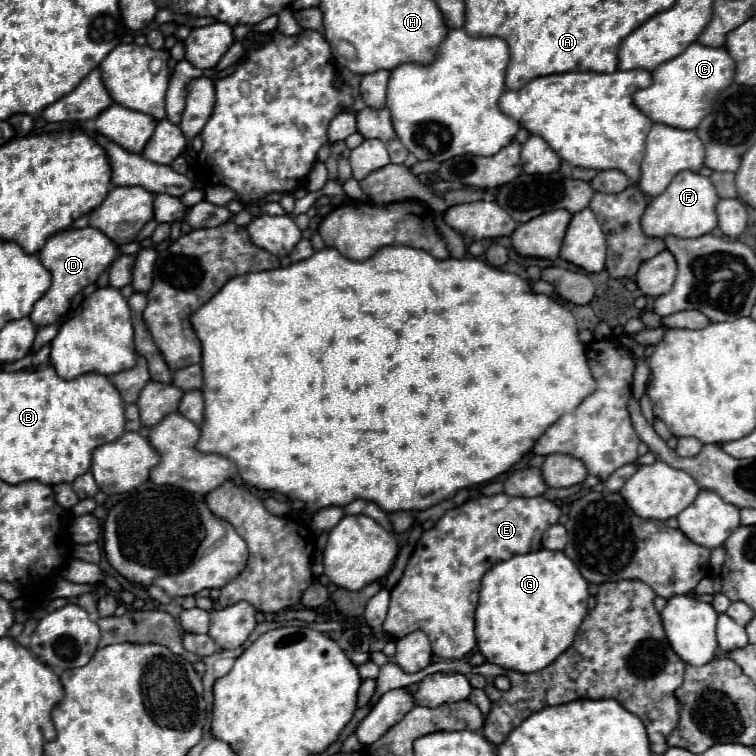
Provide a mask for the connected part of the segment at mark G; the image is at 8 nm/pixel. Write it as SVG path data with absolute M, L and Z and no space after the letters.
M538 550L492 566L480 588L476 608L478 650L486 662L522 674L538 672L566 652L588 614L588 582L564 554Z

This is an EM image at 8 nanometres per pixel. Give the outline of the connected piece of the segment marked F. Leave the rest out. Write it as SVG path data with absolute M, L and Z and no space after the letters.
M680 172L670 186L656 198L650 200L644 216L642 216L642 230L648 236L664 238L664 234L676 234L680 238L698 238L700 234L708 234L716 228L718 216L716 216L716 204L720 196L716 194L716 188L708 176L696 174L696 172Z

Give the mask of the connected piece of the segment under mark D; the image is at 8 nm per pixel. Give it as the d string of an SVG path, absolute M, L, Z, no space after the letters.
M80 228L80 230L64 230L48 238L44 248L38 252L42 264L50 270L52 274L52 286L50 290L34 304L34 310L30 314L32 322L42 328L48 324L58 322L68 310L70 310L70 300L86 286L94 284L98 276L116 260L118 256L118 246L98 228Z

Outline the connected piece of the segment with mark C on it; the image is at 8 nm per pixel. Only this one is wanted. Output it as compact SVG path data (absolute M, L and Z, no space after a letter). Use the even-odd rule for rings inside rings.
M700 42L690 44L680 56L660 64L652 76L652 86L634 94L634 104L652 120L682 130L694 130L706 114L710 114L718 94L726 90L734 80L736 64L726 48L712 48Z

